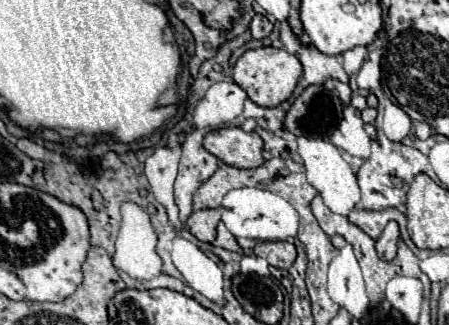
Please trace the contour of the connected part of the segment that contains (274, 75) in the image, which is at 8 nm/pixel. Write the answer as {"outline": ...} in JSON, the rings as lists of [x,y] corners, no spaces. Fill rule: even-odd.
{"outline":[[[276,47],[246,51],[232,69],[234,83],[240,85],[256,105],[262,105],[262,107],[276,107],[282,101],[286,101],[292,95],[300,75],[302,75],[300,61],[286,49],[276,49]]]}

